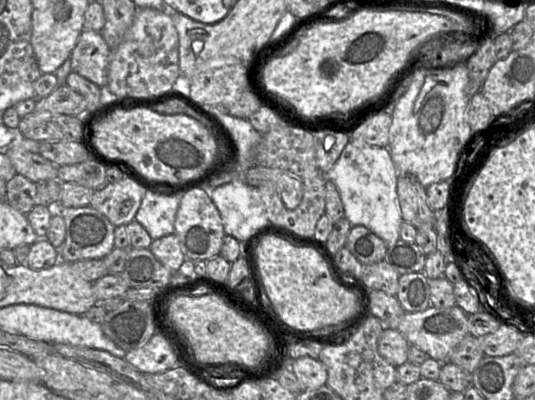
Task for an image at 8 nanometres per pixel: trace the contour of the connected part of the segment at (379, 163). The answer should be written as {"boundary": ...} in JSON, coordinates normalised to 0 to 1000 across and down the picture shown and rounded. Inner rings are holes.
{"boundary":[[[658,350],[649,360],[621,423],[609,435],[609,453],[621,453],[643,515],[645,543],[658,565],[677,563],[710,593],[723,613],[735,618],[748,598],[753,555],[742,488],[744,425],[723,370],[692,365],[677,350]]]}

